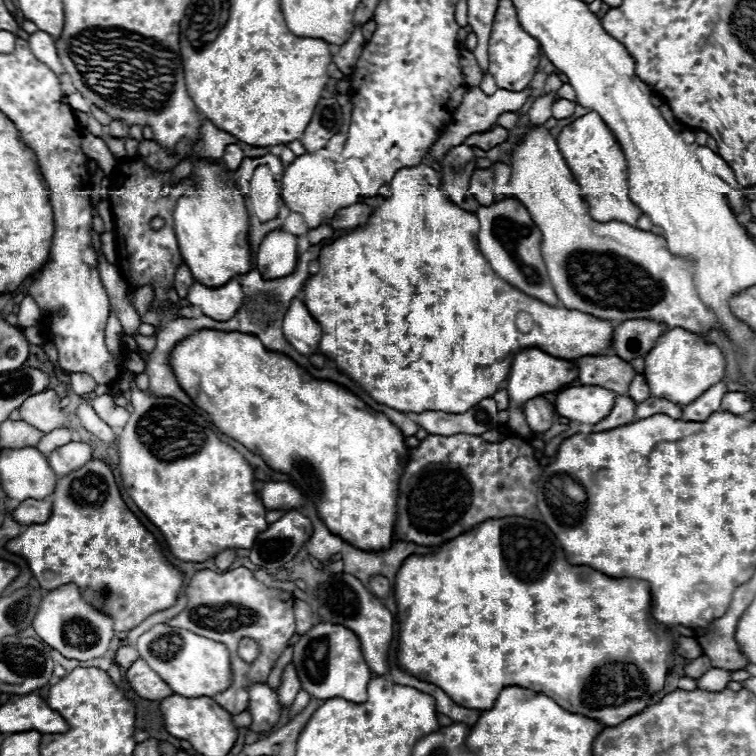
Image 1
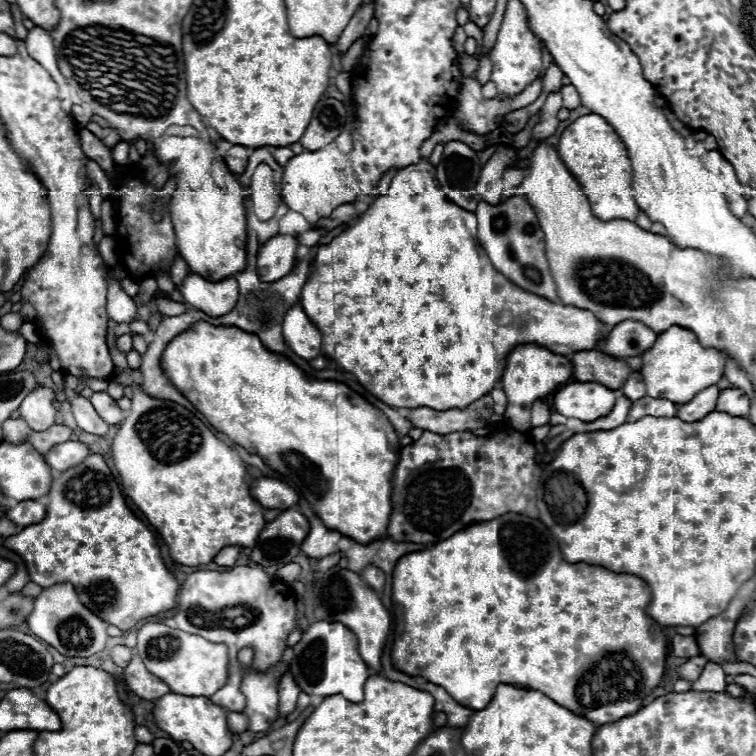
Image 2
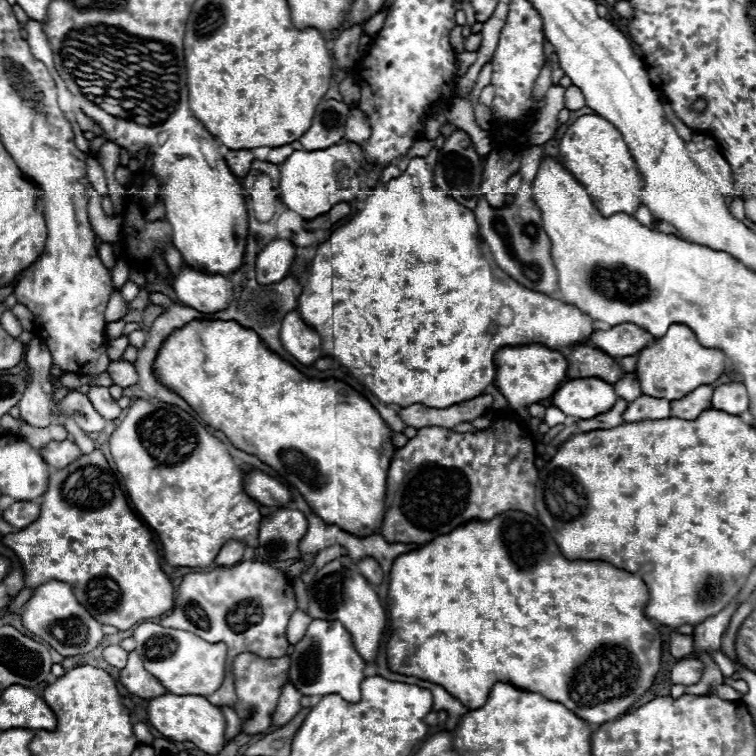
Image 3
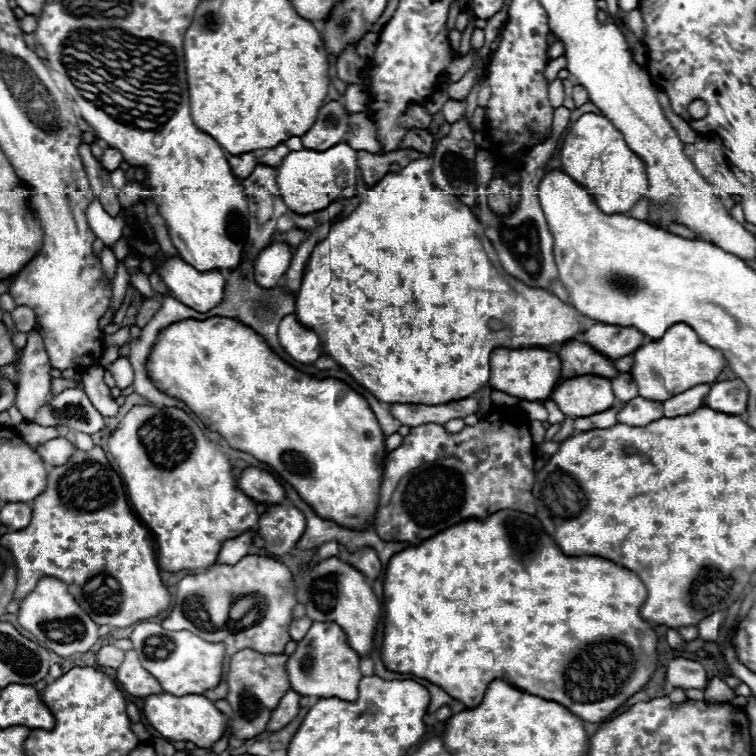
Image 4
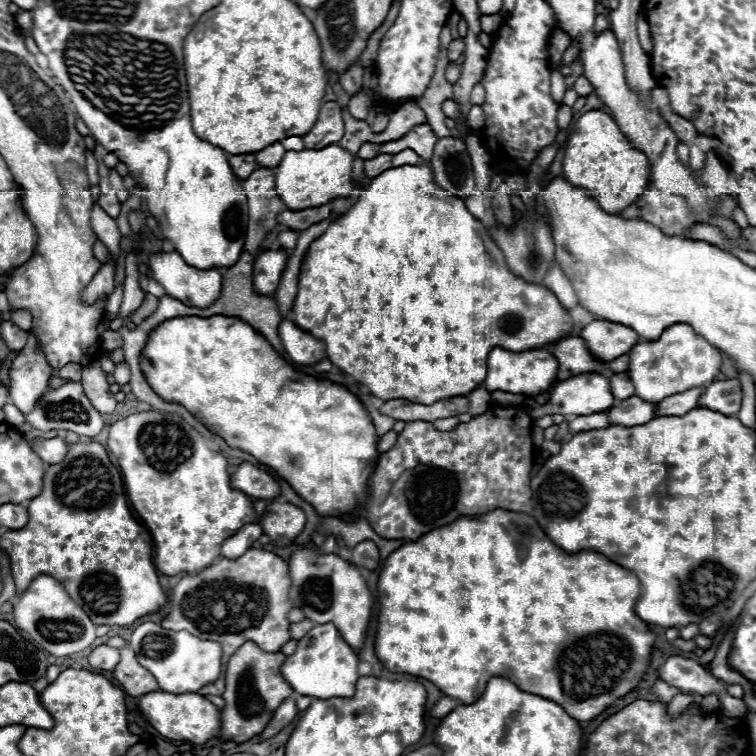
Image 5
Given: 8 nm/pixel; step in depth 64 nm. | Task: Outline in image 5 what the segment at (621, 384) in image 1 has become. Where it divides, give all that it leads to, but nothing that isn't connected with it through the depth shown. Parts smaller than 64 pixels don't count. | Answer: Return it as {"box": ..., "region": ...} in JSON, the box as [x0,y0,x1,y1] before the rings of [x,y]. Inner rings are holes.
{"box":[550,336,602,382],"region":[[[570,336],[554,342],[550,346],[550,352],[558,360],[558,374],[556,374],[558,382],[584,372],[600,372],[602,368],[602,362],[592,358],[580,336]]]}

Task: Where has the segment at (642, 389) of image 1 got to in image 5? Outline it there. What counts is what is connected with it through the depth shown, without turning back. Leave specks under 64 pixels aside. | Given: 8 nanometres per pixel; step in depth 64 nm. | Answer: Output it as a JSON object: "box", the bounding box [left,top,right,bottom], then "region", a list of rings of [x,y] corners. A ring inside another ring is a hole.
{"box":[608,372,634,400],"region":[[[626,372],[612,374],[608,380],[610,380],[610,390],[612,390],[616,400],[626,400],[626,398],[634,396],[634,384],[630,382]]]}

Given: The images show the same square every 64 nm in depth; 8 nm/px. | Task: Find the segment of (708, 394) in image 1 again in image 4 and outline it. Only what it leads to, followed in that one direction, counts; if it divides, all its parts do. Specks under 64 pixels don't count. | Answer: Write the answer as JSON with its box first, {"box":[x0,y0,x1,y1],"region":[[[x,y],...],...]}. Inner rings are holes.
{"box":[664,384,710,418],"region":[[[698,384],[678,396],[672,396],[670,400],[664,400],[664,416],[674,418],[674,416],[686,416],[692,414],[696,408],[704,406],[704,398],[710,392],[710,384]]]}

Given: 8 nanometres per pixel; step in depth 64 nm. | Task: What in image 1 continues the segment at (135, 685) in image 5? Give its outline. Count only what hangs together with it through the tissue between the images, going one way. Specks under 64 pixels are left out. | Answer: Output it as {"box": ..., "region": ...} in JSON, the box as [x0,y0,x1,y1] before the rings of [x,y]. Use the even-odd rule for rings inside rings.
{"box":[126,658,172,700],"region":[[[138,658],[128,670],[126,670],[126,680],[130,688],[146,700],[162,700],[172,694],[172,688],[156,674],[150,670],[150,666]]]}

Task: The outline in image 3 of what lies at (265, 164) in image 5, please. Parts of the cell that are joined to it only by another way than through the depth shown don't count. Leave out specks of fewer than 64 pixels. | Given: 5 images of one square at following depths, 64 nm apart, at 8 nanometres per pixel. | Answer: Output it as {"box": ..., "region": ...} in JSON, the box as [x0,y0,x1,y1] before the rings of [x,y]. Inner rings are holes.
{"box":[266,144,294,164],"region":[[[286,144],[286,146],[276,146],[276,148],[270,150],[270,154],[268,154],[266,160],[270,160],[272,164],[282,164],[292,152],[294,152],[294,150],[292,150],[290,144]]]}

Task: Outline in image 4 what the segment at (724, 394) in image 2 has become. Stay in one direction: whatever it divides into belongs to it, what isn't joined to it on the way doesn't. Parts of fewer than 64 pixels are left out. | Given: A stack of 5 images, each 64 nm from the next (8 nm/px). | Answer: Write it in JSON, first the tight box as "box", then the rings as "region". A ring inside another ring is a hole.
{"box":[706,378,748,414],"region":[[[736,378],[712,384],[706,396],[706,406],[724,414],[740,414],[746,408],[746,400],[748,400],[746,386],[740,378]]]}

